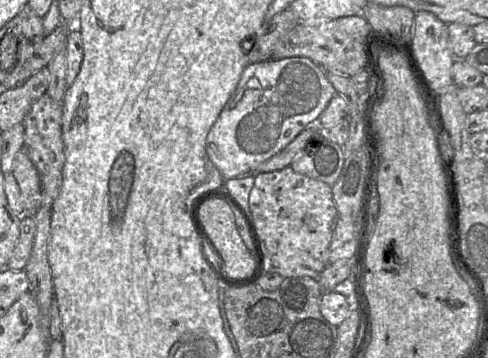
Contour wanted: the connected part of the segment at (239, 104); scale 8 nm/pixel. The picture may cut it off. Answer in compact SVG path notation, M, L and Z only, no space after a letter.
M308 57L270 59L248 64L234 93L207 135L206 150L209 159L224 179L254 173L261 163L279 153L305 128L316 124L335 94L336 90L326 72Z

